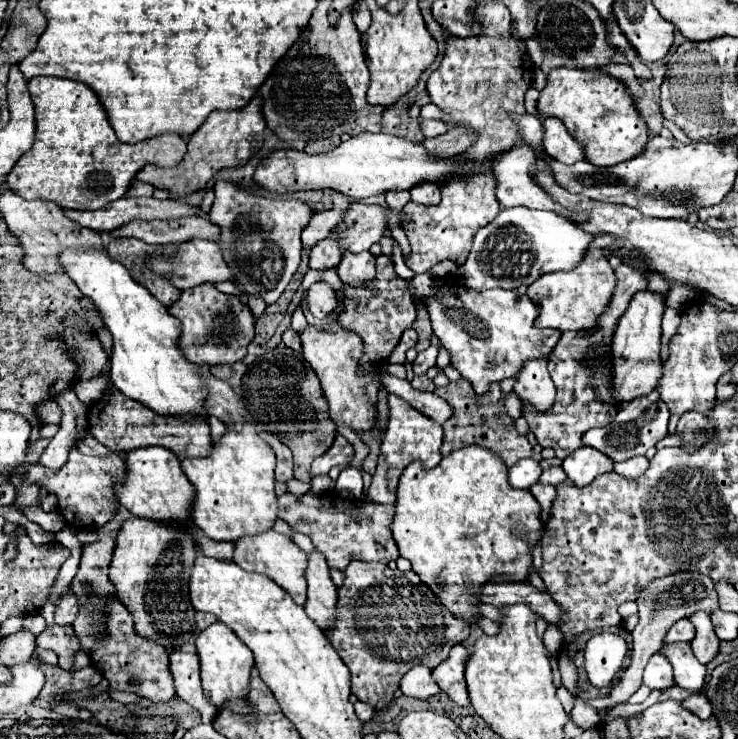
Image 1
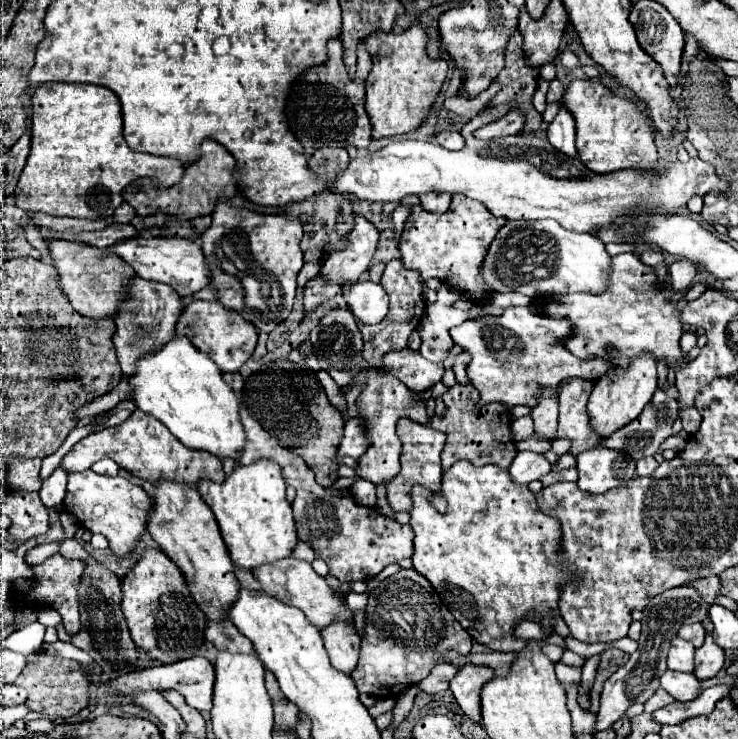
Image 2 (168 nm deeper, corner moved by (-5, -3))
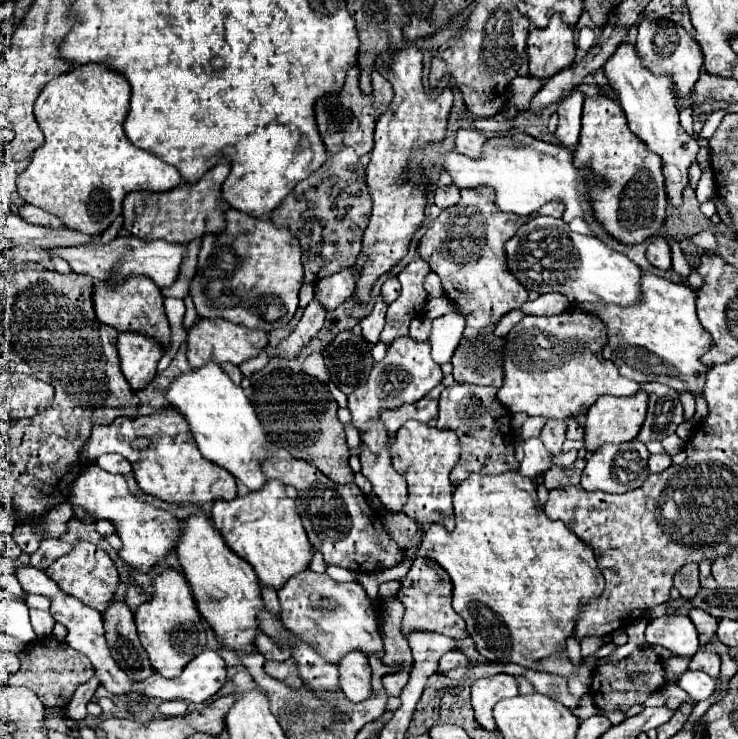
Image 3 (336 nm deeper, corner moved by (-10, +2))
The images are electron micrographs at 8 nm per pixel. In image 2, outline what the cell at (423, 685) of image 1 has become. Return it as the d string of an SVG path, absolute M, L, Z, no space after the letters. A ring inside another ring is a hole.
M437 664L427 678L423 678L417 686L425 694L437 694L449 688L449 680L457 674L457 668L453 664Z

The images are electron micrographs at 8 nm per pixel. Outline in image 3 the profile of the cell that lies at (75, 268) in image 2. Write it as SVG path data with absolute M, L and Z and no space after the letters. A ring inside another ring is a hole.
M132 275L124 279L120 285L114 285L112 289L106 289L104 283L96 283L94 291L94 307L96 307L96 319L114 327L116 331L136 331L136 333L146 333L146 337L154 337L164 349L170 347L170 325L164 313L162 305L164 297L160 293L160 287L154 285L148 277L142 275Z

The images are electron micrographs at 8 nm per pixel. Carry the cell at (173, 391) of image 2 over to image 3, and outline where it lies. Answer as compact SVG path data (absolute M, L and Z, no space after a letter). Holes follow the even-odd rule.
M208 361L202 369L192 369L190 373L174 379L166 391L166 399L186 417L196 445L206 459L230 471L250 491L262 489L266 483L262 461L266 461L266 457L274 457L274 453L270 453L270 437L260 425L254 407L246 399L242 387L234 385L214 361Z

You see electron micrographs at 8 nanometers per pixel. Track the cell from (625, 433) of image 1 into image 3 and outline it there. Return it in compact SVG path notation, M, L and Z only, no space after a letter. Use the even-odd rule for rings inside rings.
M646 383L642 385L642 391L646 391L648 395L648 415L636 439L642 443L662 441L664 437L672 435L684 421L680 395L678 391L662 383Z

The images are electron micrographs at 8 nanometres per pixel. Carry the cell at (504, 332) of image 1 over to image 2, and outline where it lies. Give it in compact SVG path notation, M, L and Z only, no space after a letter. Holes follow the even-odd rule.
M527 306L505 308L501 316L465 320L461 326L449 330L453 342L471 354L467 374L481 394L481 404L503 402L507 406L525 404L529 408L537 404L535 390L539 386L557 388L559 382L571 376L597 380L611 368L611 364L605 360L581 360L569 354L565 346L561 346L561 340L567 338L569 332L569 320L553 320L549 316L533 314Z

